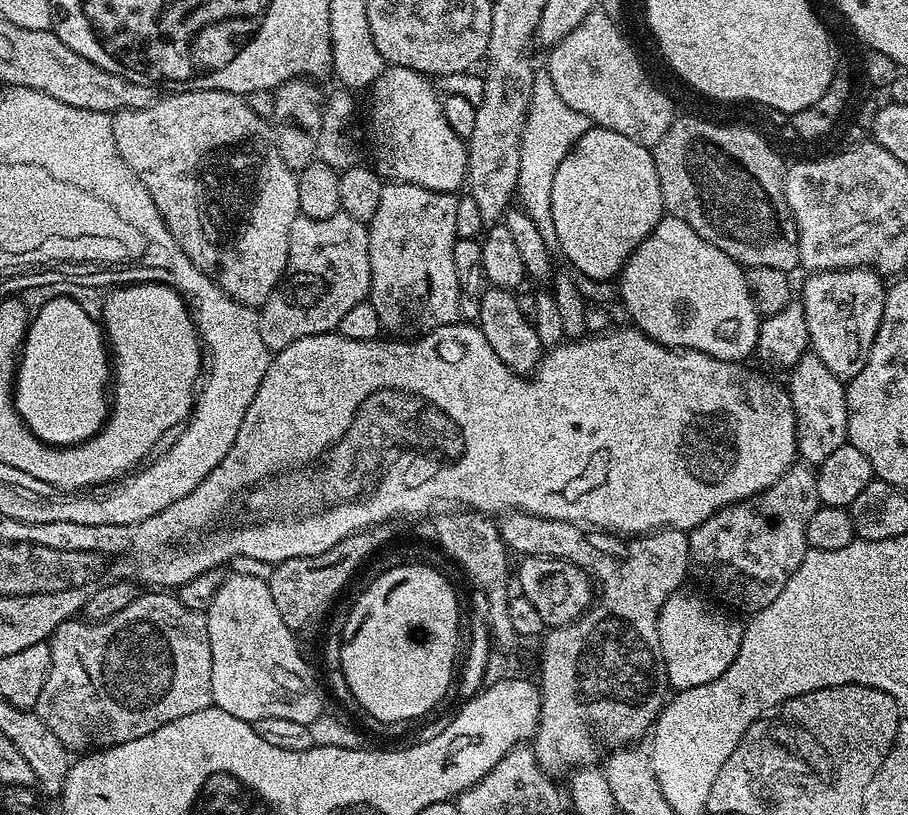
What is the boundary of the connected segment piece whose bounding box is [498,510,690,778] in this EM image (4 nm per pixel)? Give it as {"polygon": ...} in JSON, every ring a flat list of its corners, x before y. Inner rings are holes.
{"polygon":[[515,510,507,513,499,521,498,527,504,545,513,553,568,560,587,572,598,585,598,595,589,611,571,624,551,629,543,637,544,649,540,652,540,680,538,679,540,724,536,727,530,747,540,769,556,778,559,777,559,772,567,773,573,768,597,763,596,732,613,736,617,745,628,746,636,742,632,740,638,739,644,731,645,735,655,725,670,692,658,642,656,619,668,595,683,585,680,583,683,582,684,575,690,572,688,532,679,528,659,528,656,532,625,538,608,530,589,530,578,524,547,520]]}

